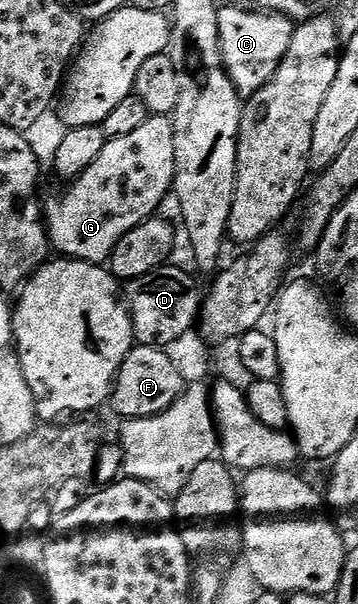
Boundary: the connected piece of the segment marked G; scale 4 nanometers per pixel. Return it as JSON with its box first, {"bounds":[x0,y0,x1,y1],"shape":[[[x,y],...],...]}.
{"bounds":[43,115,175,265],"shape":[[[150,115],[139,130],[126,134],[123,138],[106,140],[99,158],[83,170],[83,174],[68,185],[69,188],[58,200],[45,200],[43,212],[47,217],[49,242],[57,248],[62,257],[104,265],[115,250],[119,238],[126,236],[135,226],[154,215],[153,212],[173,190],[175,178],[175,134],[173,122],[168,116]]]}

